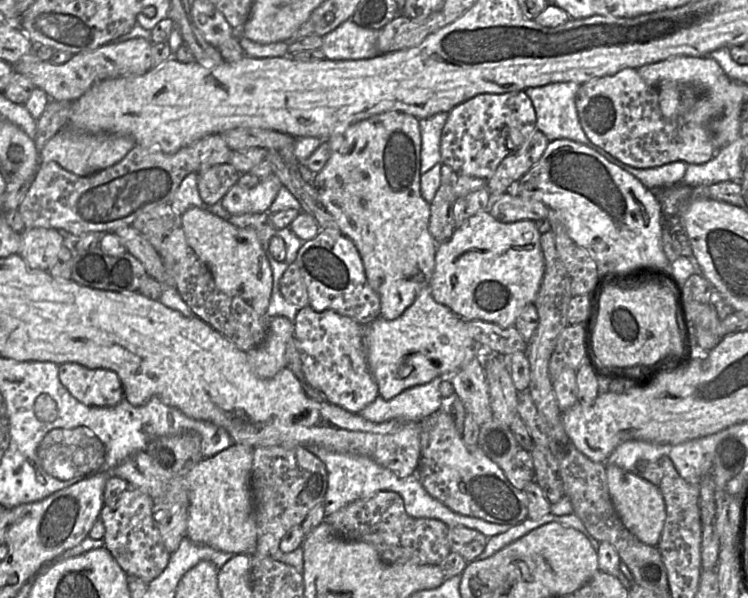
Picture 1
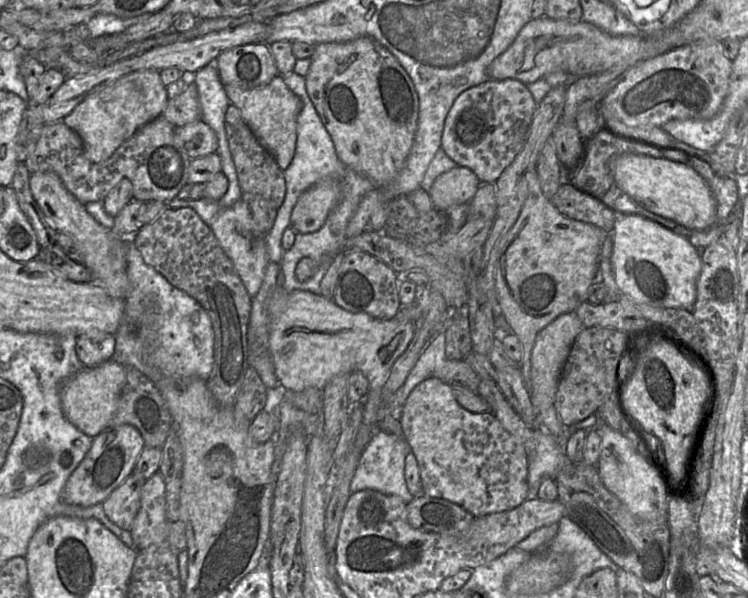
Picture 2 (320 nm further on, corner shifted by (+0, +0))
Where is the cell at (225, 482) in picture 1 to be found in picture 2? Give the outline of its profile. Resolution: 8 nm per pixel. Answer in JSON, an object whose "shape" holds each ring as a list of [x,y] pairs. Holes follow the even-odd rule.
{"shape":[[[131,425],[110,427],[93,438],[92,446],[68,478],[62,498],[71,505],[90,507],[103,503],[133,472],[135,463],[145,448],[139,431]]]}

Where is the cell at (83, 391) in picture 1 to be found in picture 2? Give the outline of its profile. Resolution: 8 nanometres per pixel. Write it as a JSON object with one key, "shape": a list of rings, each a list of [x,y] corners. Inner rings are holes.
{"shape":[[[114,334],[104,337],[78,336],[75,350],[79,361],[85,367],[92,367],[112,359],[116,339]]]}

